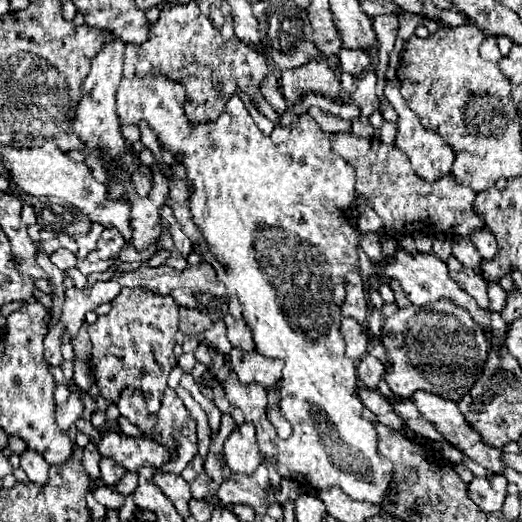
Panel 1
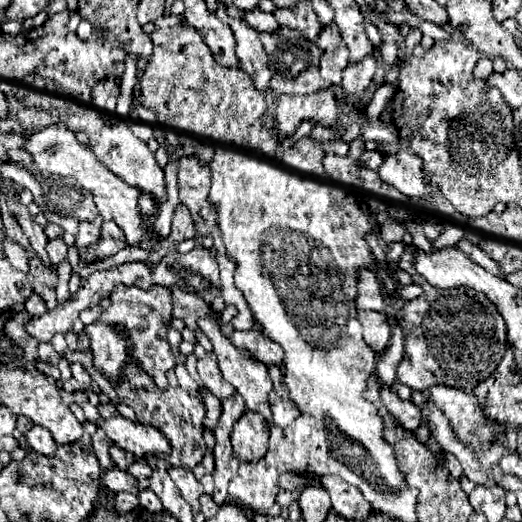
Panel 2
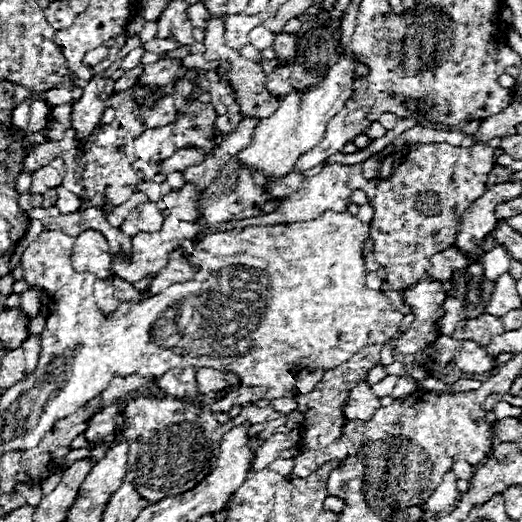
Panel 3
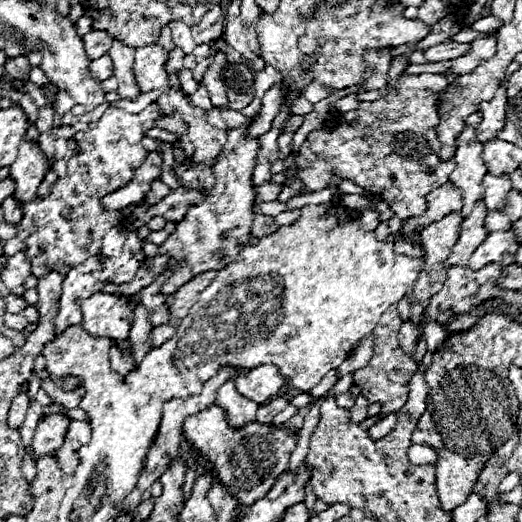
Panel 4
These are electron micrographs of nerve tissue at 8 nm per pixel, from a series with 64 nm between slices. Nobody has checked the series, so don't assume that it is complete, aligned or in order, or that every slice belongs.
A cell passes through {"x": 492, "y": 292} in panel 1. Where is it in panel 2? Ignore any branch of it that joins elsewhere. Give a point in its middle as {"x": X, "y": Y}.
{"x": 520, "y": 280}

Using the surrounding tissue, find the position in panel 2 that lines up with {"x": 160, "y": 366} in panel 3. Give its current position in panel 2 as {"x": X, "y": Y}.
{"x": 361, "y": 351}

